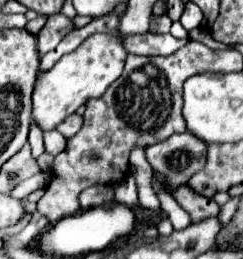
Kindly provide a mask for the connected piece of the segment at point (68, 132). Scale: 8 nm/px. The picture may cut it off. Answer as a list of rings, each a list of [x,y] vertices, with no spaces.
[[[70,114],[62,124],[58,124],[58,132],[62,132],[66,138],[74,136],[82,128],[82,116],[80,114]]]

